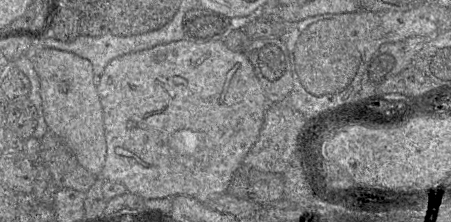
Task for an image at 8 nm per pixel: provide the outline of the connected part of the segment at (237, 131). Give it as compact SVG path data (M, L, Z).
M182 39L119 56L97 79L103 109L106 158L100 177L117 182L143 199L187 195L200 202L227 192L233 175L263 125L268 101L253 66L243 52L230 50L223 40Z

